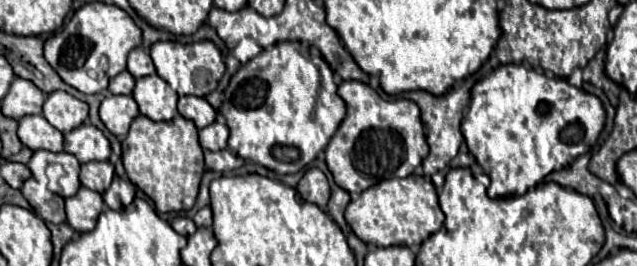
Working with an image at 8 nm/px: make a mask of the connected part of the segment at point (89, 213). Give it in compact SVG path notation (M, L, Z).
M80 187L74 197L66 199L66 215L68 225L76 233L84 233L86 229L94 229L98 215L104 211L104 199L100 193Z

